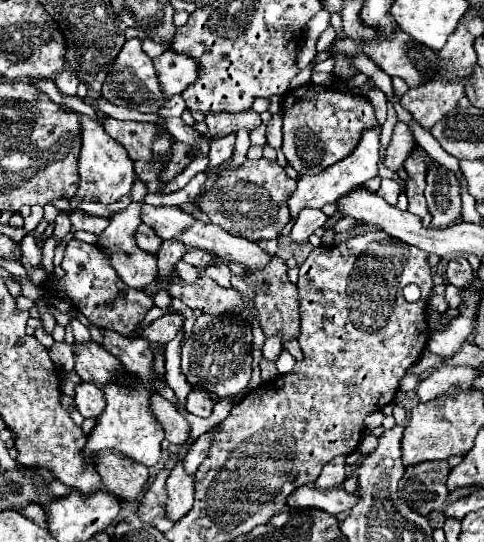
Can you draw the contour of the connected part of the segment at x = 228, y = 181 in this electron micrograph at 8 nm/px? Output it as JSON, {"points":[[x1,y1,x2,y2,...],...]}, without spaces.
{"points":[[247,161,239,169,223,169,223,175,215,181,213,191,209,191,203,199,199,199,201,211,211,219,211,223,221,229,251,239,277,239,283,223,291,219,287,215,287,199,295,191,295,181,287,177,285,169,277,165,277,161]]}

